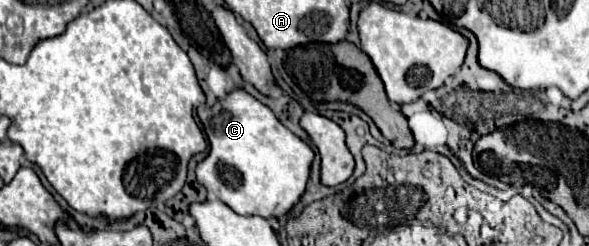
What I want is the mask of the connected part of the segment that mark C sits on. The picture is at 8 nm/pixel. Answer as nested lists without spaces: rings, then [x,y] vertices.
[[[235,89],[231,95],[227,95],[225,101],[217,103],[211,109],[201,107],[197,115],[209,139],[209,153],[197,165],[197,181],[239,215],[259,215],[265,219],[269,217],[279,219],[291,213],[293,207],[303,197],[311,175],[311,163],[315,159],[311,147],[305,141],[301,141],[295,133],[291,133],[285,125],[281,125],[269,107],[265,107],[261,101],[257,101],[255,97],[241,89]]]

